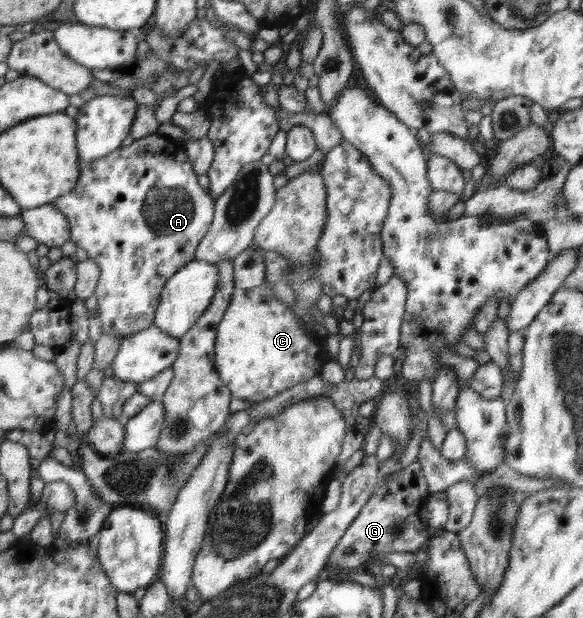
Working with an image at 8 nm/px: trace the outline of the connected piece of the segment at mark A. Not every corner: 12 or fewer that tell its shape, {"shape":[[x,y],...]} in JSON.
{"shape":[[182,140],[81,164],[51,203],[103,334],[152,325],[214,200]]}

